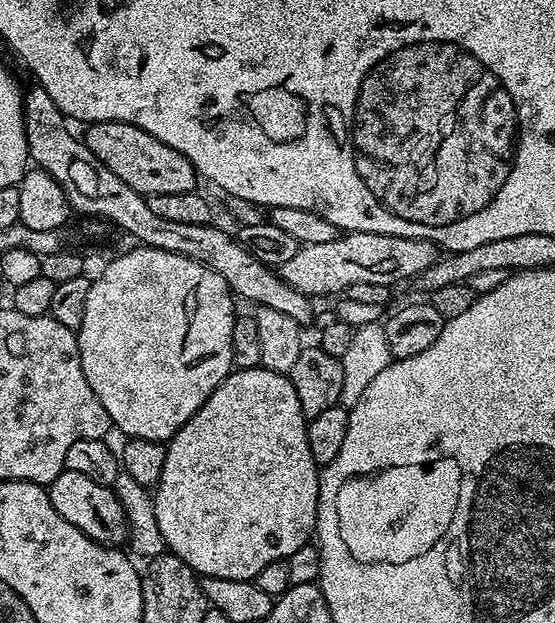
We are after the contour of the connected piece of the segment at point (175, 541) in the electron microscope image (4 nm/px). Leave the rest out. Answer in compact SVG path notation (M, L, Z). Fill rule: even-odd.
M260 367L255 369L237 369L236 371L230 372L229 376L223 379L223 383L219 383L219 387L215 387L215 391L211 391L207 403L203 403L203 407L199 407L199 411L195 411L195 415L191 415L191 419L187 419L187 423L183 423L183 427L179 427L179 431L175 431L173 438L165 445L163 475L159 475L157 484L152 490L153 502L155 503L155 520L159 523L159 531L163 534L166 550L175 554L179 559L183 559L183 563L187 563L187 567L191 567L194 573L201 577L218 577L219 579L243 579L244 581L251 581L257 578L259 571L263 571L263 567L267 567L267 563L288 561L291 555L295 555L295 551L299 551L299 547L310 544L311 538L314 536L317 527L317 504L319 503L320 482L319 466L315 463L315 459L311 455L311 447L307 443L307 418L303 415L303 407L299 407L299 395L295 395L295 387L289 382L288 376Z

